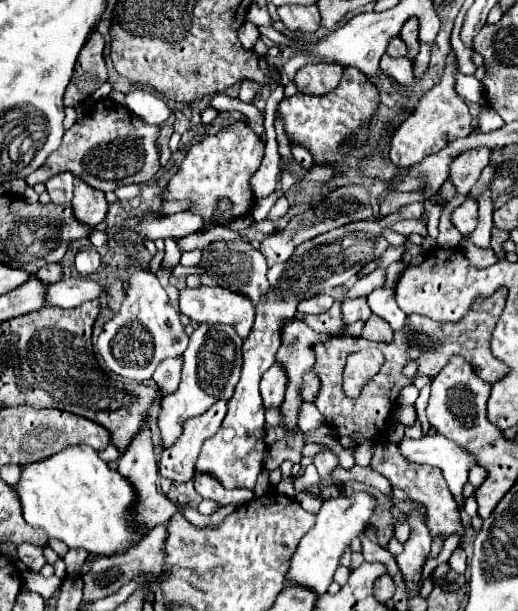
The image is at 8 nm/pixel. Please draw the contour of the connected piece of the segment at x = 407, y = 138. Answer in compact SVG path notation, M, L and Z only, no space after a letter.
M451 51L449 57L447 57L447 65L445 65L441 81L427 95L423 95L423 99L419 101L415 113L407 121L403 121L399 125L399 129L395 131L393 143L391 143L391 153L389 153L391 163L395 163L401 169L411 167L411 165L423 161L427 155L439 153L451 141L455 141L459 137L467 137L471 133L469 107L467 107L465 99L455 89L455 85L457 85L455 75L457 73L459 73L457 55L455 55L455 51Z

